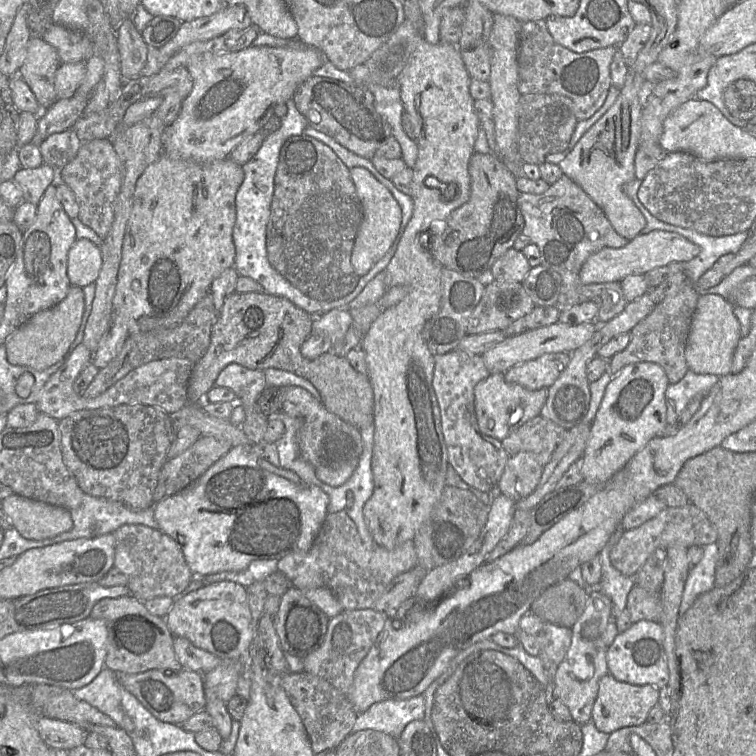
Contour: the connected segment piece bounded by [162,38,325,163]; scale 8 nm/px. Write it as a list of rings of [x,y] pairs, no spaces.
[[[297,38],[291,41],[292,44],[283,47],[253,46],[245,48],[236,53],[213,53],[202,55],[191,55],[186,68],[193,80],[193,88],[190,94],[183,100],[179,115],[169,126],[164,128],[162,133],[162,152],[170,157],[179,157],[196,163],[208,163],[229,158],[232,150],[240,143],[262,130],[268,118],[274,114],[274,109],[279,104],[293,98],[296,89],[308,78],[314,76],[317,70],[325,61],[323,54],[313,48],[301,43]]]

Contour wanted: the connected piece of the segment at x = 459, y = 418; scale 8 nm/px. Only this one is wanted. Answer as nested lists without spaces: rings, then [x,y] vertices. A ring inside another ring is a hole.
[[[459,349],[435,355],[432,387],[440,410],[441,430],[448,453],[448,463],[468,485],[489,492],[501,478],[509,455],[501,441],[483,434],[474,409],[474,387],[490,373],[481,355]]]

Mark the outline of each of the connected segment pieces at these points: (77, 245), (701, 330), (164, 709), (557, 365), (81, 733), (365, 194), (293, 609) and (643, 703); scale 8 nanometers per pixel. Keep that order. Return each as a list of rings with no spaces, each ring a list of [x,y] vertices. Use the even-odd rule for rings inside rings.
[[[76,239],[67,259],[67,276],[71,286],[83,288],[95,283],[101,266],[101,249],[88,239]]]
[[[700,295],[692,316],[685,350],[689,370],[696,374],[724,376],[731,373],[733,354],[741,339],[734,306],[720,295]]]
[[[151,669],[137,674],[117,673],[119,683],[158,720],[181,725],[194,714],[205,710],[203,674],[188,669],[177,672]]]
[[[546,353],[542,356],[518,364],[503,375],[508,383],[518,384],[528,390],[551,386],[570,360],[570,353]]]
[[[46,716],[38,717],[37,726],[43,741],[61,753],[83,745],[88,733],[76,724]]]
[[[350,169],[350,176],[360,200],[363,217],[355,238],[351,264],[361,277],[385,255],[395,240],[401,224],[401,208],[390,191],[382,185],[367,169]]]
[[[291,586],[282,596],[277,613],[273,617],[279,645],[284,654],[304,659],[318,649],[325,638],[329,618],[297,587]]]
[[[607,673],[599,680],[598,694],[592,708],[592,722],[605,733],[626,726],[637,726],[646,722],[649,711],[658,703],[659,689],[650,684],[632,685],[616,680]]]

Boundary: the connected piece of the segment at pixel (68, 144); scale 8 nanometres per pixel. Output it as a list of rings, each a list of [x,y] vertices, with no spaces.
[[[70,129],[50,135],[38,146],[43,163],[59,171],[76,157],[81,143],[76,133]]]

